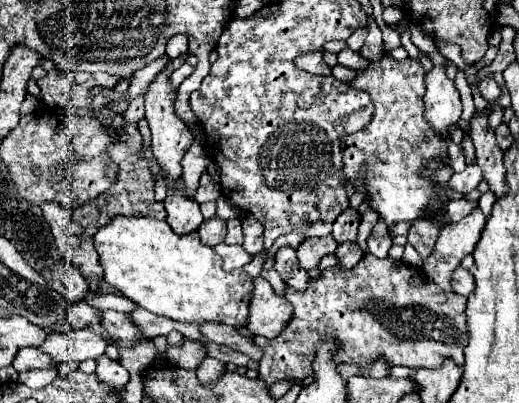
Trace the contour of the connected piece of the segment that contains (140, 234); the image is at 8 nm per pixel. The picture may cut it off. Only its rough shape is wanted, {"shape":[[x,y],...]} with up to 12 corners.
{"shape":[[116,216],[106,284],[188,324],[246,326],[252,278],[198,232]]}

